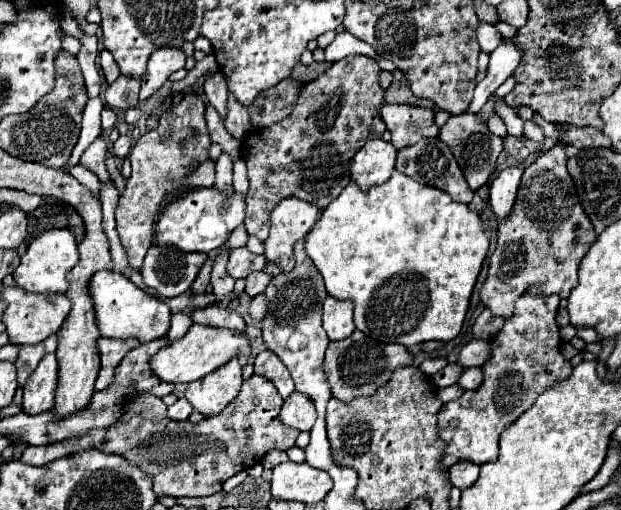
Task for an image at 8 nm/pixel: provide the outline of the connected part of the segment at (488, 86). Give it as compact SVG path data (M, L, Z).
M503 39L501 45L491 53L489 73L487 73L487 77L483 81L477 83L475 97L473 97L473 101L471 101L471 105L469 105L467 111L469 113L477 113L487 103L487 99L491 97L491 93L515 71L515 67L519 65L519 61L521 61L519 49L511 41Z

